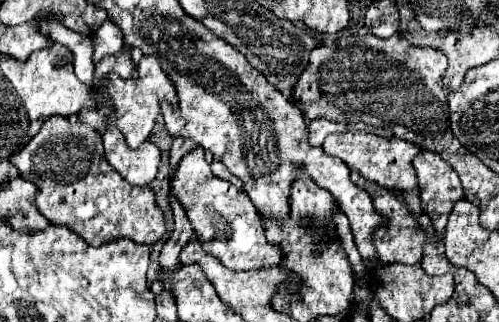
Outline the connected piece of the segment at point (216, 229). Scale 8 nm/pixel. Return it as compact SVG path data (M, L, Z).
M202 147L192 149L180 159L178 169L174 169L170 177L170 189L184 207L204 251L216 257L224 267L234 271L252 271L274 267L282 261L280 249L268 245L262 221L248 195L242 189L236 189L230 181L224 181L212 173L204 159Z

